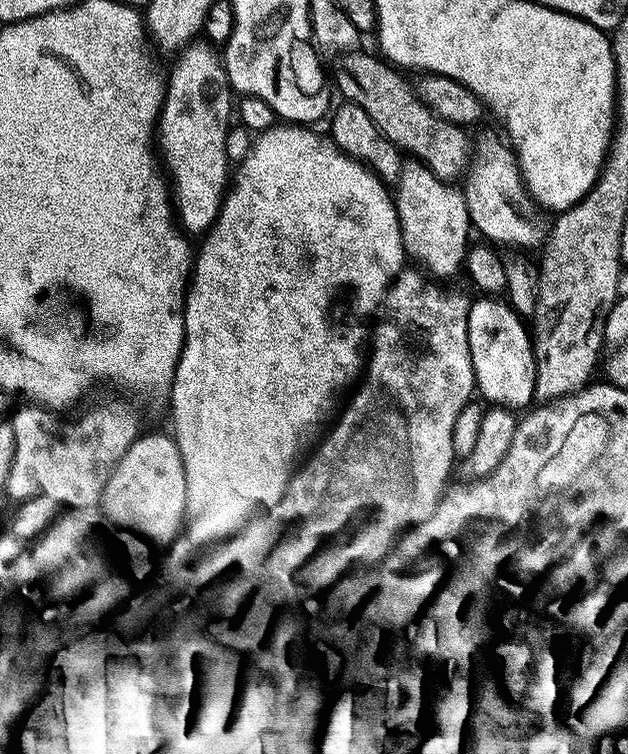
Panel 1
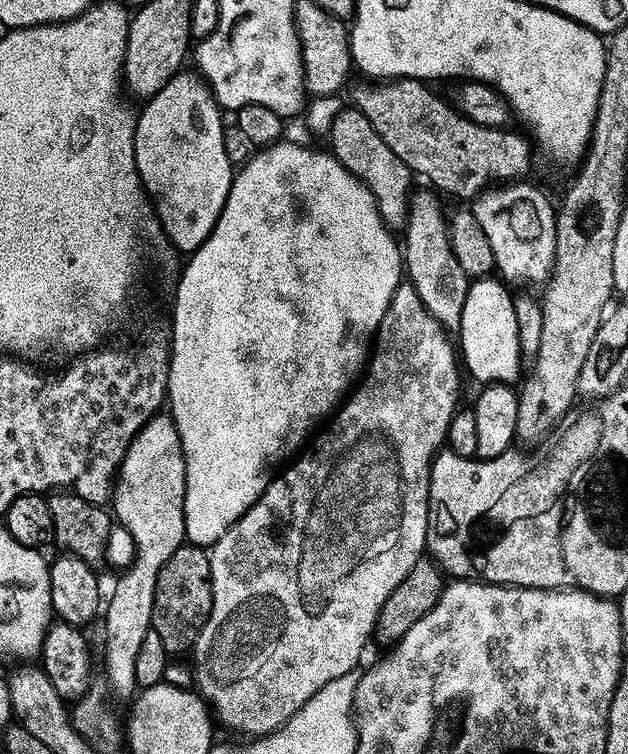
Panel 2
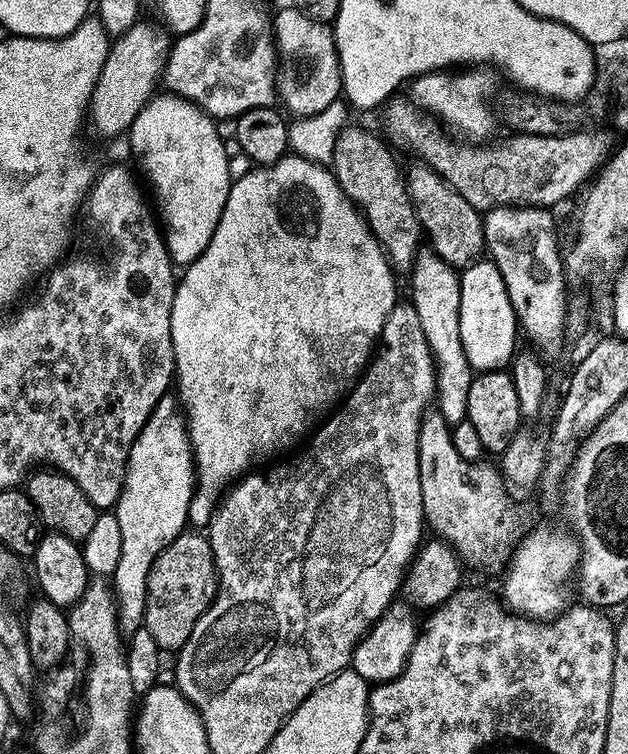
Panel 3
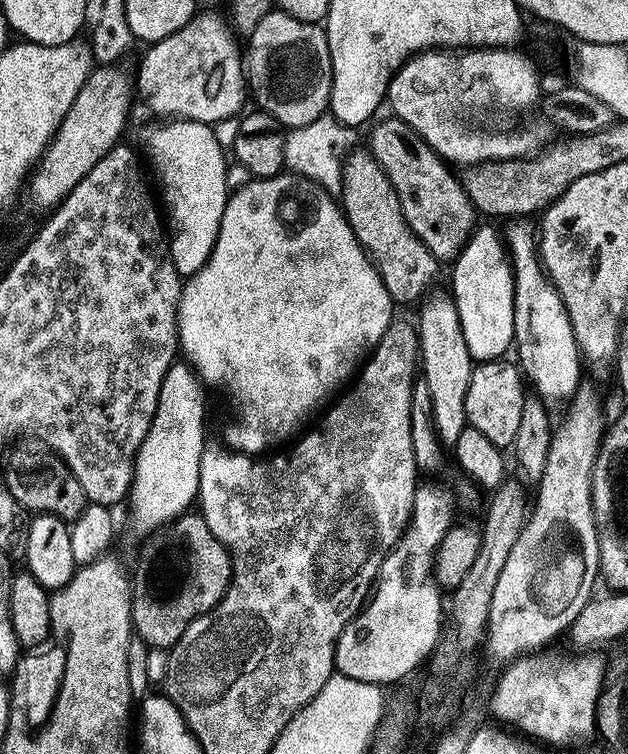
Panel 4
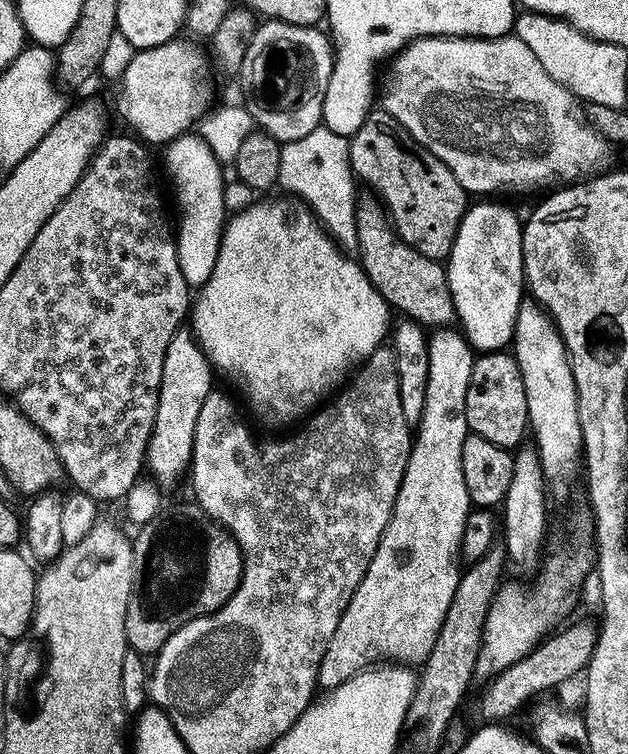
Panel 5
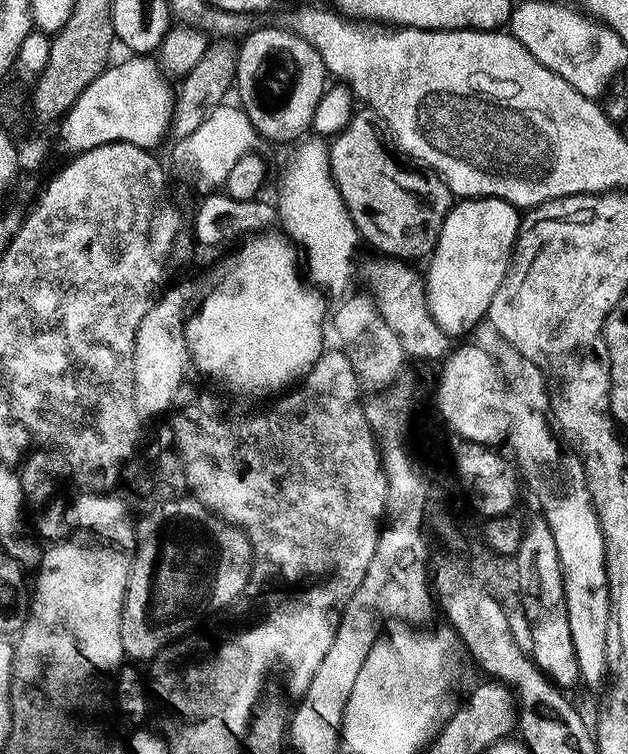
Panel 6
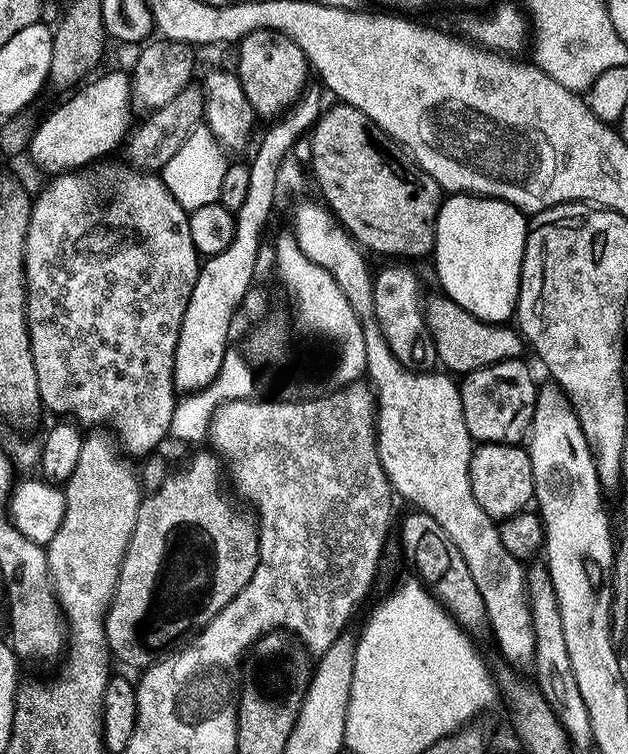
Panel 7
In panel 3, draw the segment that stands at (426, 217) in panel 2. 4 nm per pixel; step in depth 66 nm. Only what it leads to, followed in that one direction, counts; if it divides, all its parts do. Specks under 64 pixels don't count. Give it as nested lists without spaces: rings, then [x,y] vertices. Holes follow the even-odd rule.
[[[424,246],[416,254],[416,260],[410,271],[412,278],[412,309],[418,314],[418,322],[422,322],[422,332],[426,334],[426,342],[432,351],[432,359],[436,362],[436,395],[435,407],[440,409],[442,418],[449,426],[466,419],[466,398],[470,398],[470,382],[474,370],[466,358],[466,350],[462,346],[462,330],[460,329],[460,272],[450,267],[431,247]]]

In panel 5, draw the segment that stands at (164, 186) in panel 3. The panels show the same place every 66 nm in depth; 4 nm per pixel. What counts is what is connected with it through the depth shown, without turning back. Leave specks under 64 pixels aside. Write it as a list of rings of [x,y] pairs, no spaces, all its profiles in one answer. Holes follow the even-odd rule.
[[[199,134],[175,136],[168,141],[164,152],[164,168],[176,187],[176,204],[180,207],[180,224],[175,225],[174,239],[178,254],[178,267],[182,270],[182,278],[186,278],[189,289],[199,290],[204,287],[214,270],[214,262],[218,262],[220,236],[224,233],[226,215],[224,216],[224,172],[222,162],[210,150],[210,146]]]

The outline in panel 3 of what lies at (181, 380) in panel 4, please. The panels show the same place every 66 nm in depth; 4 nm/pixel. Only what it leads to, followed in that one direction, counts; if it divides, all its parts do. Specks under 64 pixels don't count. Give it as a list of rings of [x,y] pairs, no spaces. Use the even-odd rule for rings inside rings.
[[[169,394],[158,398],[158,406],[146,418],[146,426],[134,438],[134,446],[130,446],[128,465],[124,478],[124,488],[114,505],[119,529],[122,534],[121,557],[117,568],[110,575],[111,591],[116,602],[116,621],[120,624],[121,633],[131,634],[139,630],[144,623],[146,610],[146,578],[150,574],[150,566],[154,558],[174,538],[185,531],[188,524],[188,507],[196,487],[196,465],[192,455],[192,443],[188,437],[188,422],[183,407],[175,395]]]

